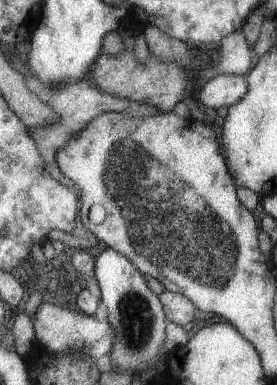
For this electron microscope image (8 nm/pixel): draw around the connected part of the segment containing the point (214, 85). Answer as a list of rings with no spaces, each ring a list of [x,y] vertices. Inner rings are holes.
[[[219,74],[197,90],[197,99],[206,108],[218,108],[238,103],[247,92],[247,80],[242,75]]]

